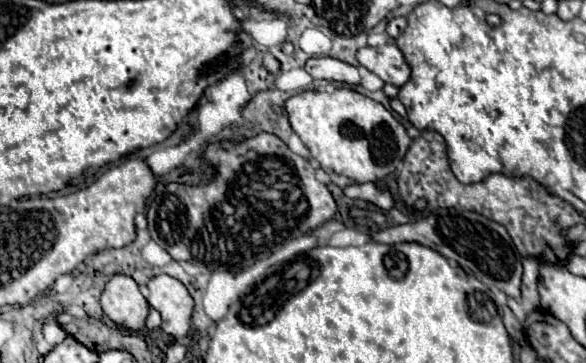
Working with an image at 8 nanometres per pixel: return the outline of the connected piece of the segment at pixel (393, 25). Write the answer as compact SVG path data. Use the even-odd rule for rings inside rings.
M395 16L395 18L391 18L391 20L387 22L385 32L387 32L389 38L397 38L399 32L405 30L405 26L407 26L407 18L403 18L403 16Z

